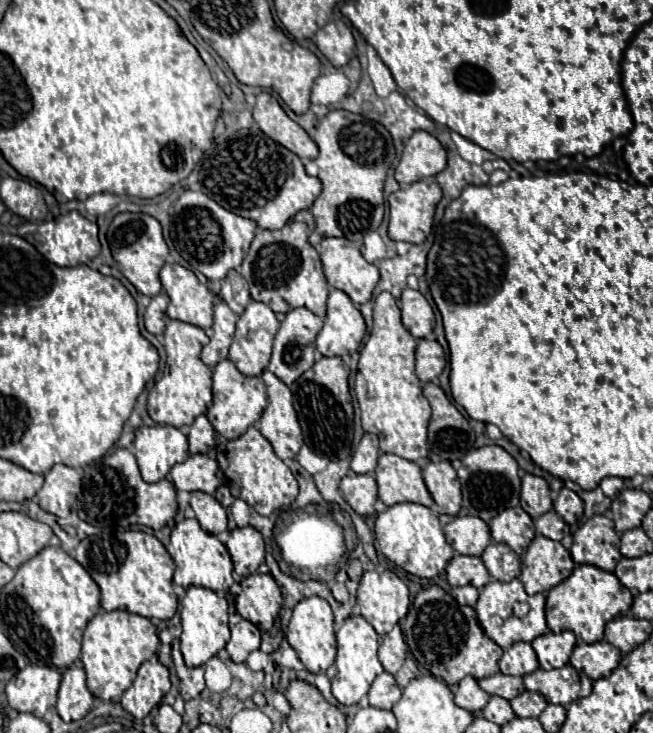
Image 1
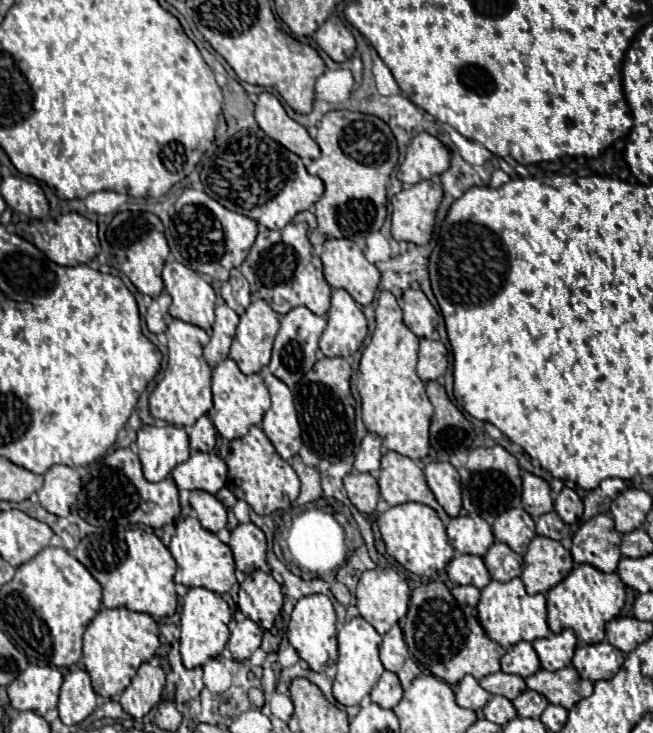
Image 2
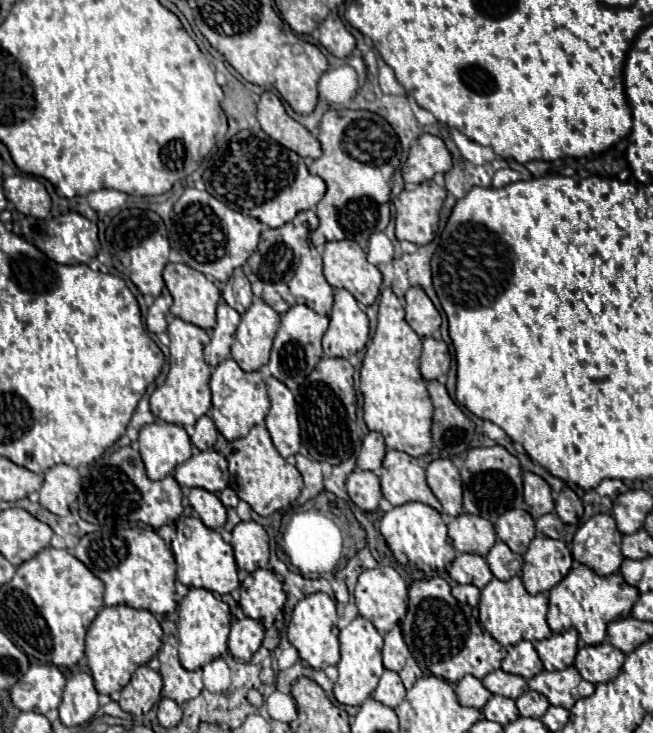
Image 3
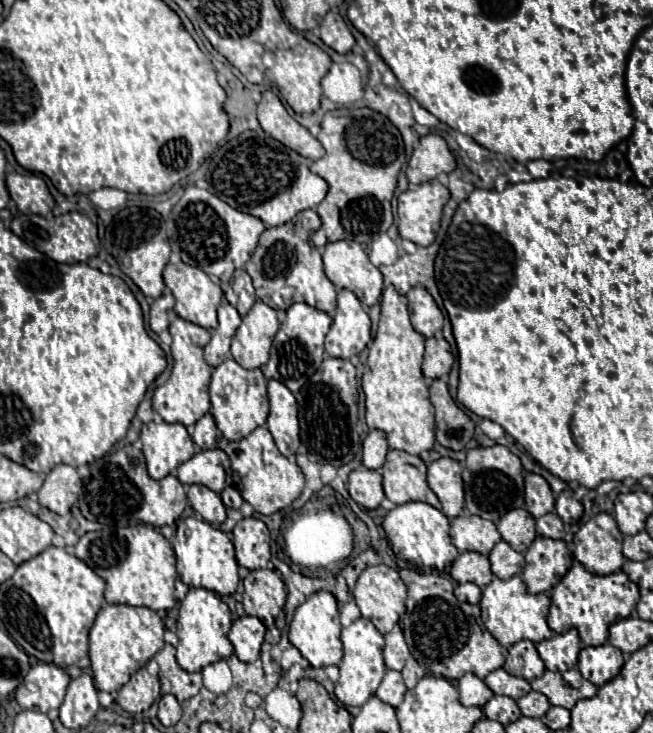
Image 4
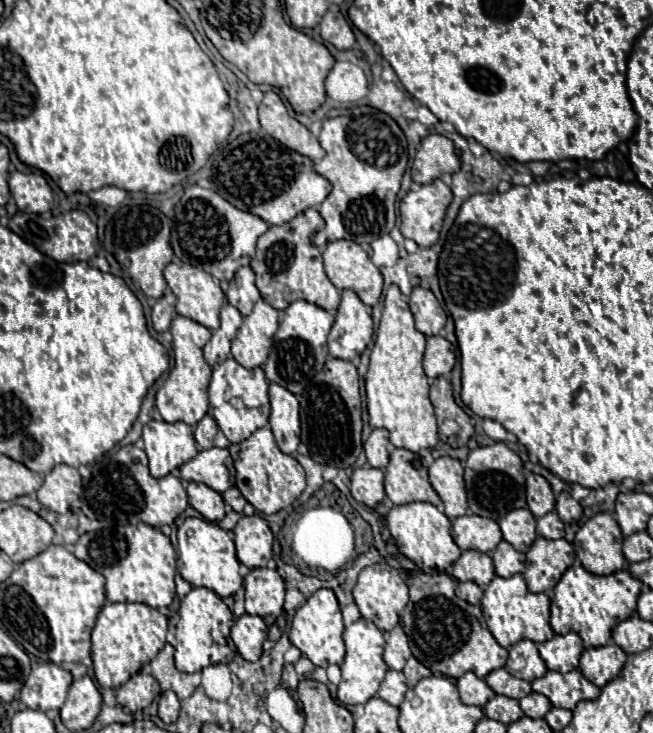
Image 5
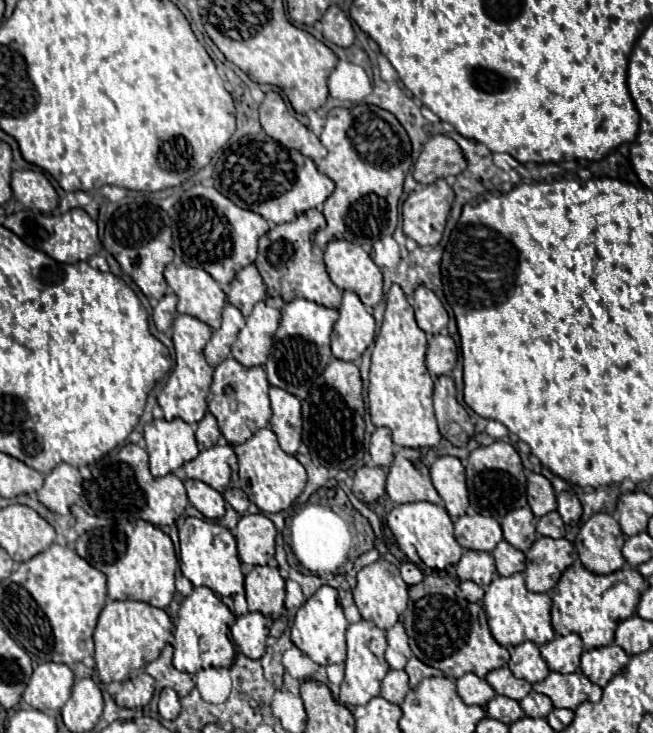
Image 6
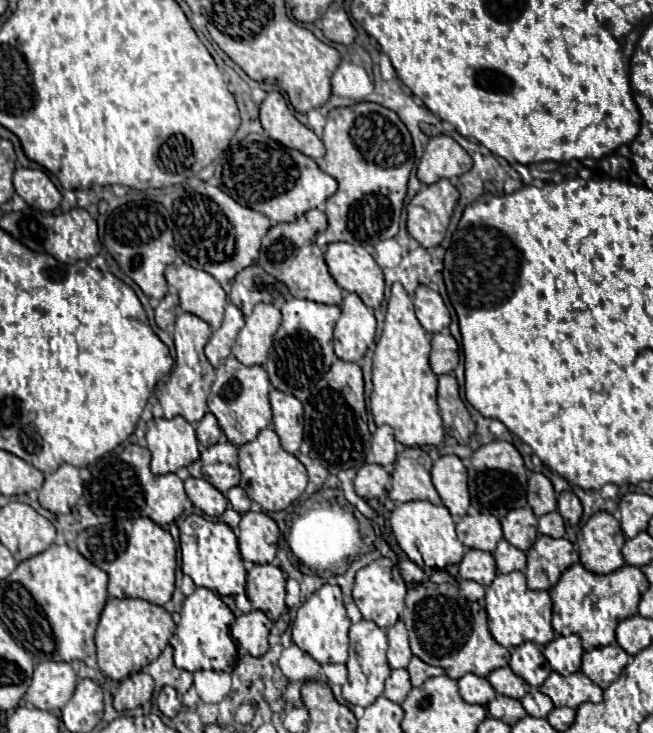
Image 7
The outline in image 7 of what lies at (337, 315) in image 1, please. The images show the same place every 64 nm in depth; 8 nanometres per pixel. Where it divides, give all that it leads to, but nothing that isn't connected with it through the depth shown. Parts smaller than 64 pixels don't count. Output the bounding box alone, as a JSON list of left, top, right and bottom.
[334,294,376,362]

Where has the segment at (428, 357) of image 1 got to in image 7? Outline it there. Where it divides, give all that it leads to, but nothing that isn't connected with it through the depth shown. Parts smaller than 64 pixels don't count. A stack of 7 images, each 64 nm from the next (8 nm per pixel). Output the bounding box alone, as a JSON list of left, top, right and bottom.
[430,332,458,374]

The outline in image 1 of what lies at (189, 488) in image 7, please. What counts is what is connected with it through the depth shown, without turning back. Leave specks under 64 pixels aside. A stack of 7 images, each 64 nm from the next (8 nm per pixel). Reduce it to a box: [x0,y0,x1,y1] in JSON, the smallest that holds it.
[190,492,228,534]

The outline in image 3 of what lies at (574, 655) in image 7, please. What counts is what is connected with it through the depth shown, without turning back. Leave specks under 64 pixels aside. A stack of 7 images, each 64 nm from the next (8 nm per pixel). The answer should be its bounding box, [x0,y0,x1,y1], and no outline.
[534,628,578,670]

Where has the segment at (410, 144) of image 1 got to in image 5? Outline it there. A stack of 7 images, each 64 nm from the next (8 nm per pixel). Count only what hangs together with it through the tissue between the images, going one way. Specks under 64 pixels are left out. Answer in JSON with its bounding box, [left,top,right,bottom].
[410,134,460,184]

